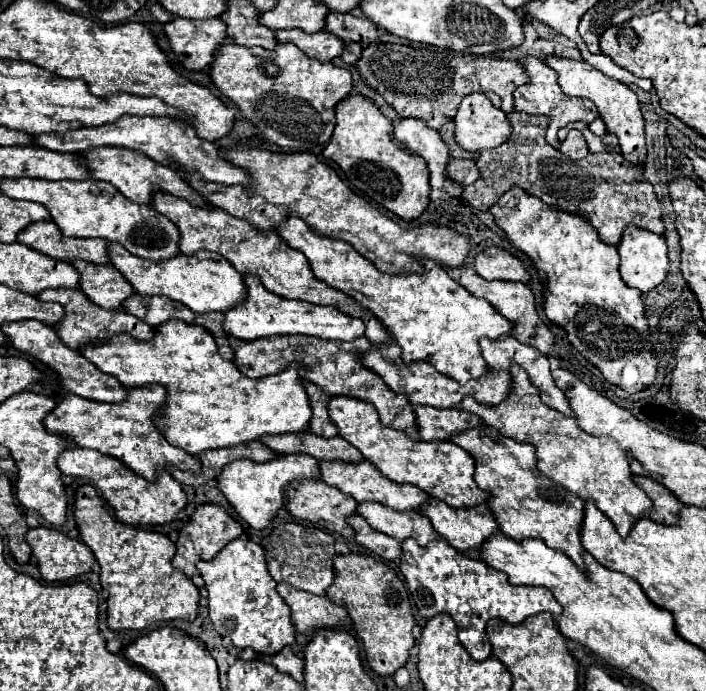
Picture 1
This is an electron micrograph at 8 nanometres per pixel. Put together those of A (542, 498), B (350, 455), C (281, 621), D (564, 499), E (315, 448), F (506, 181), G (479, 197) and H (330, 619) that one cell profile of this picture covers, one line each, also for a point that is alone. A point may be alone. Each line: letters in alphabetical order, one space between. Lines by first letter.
A D
B E
C
F G
H

